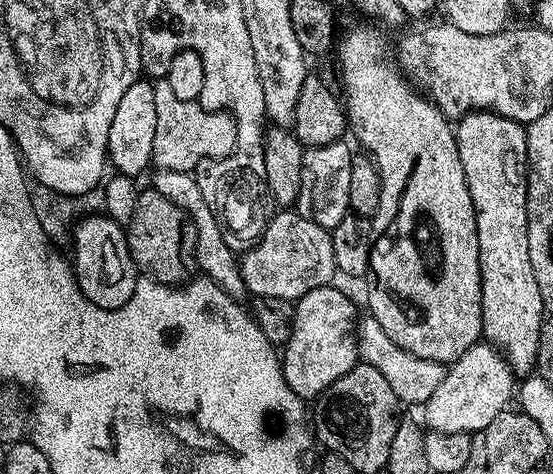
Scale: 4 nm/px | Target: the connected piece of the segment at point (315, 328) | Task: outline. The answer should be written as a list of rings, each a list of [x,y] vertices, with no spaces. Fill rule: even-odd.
[[[337,284],[321,285],[308,295],[304,295],[294,306],[294,326],[292,335],[286,341],[284,348],[281,350],[282,370],[284,379],[292,391],[303,399],[317,399],[321,397],[323,391],[332,387],[340,375],[348,375],[354,365],[359,364],[358,355],[358,323],[360,312],[354,306],[354,301],[342,289],[337,289]]]

